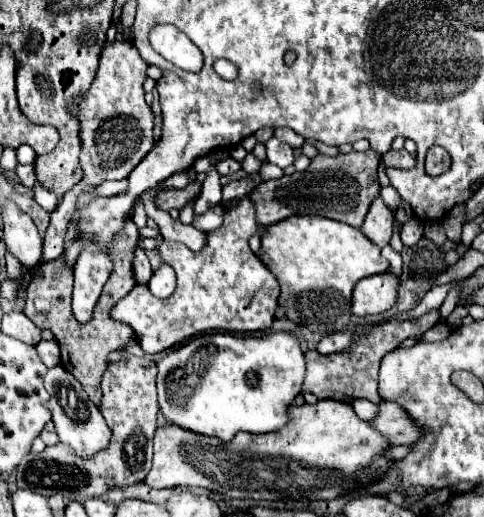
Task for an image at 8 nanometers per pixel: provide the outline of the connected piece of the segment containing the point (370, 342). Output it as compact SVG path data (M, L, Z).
M432 310L432 312L420 316L418 320L386 322L382 326L376 326L372 334L356 338L352 348L348 348L346 352L322 356L316 350L308 350L306 352L306 368L308 370L306 370L306 378L304 378L304 384L302 384L302 392L312 392L318 398L334 398L334 400L340 400L340 402L352 402L354 398L366 398L366 400L378 404L380 402L380 396L378 396L378 368L380 368L380 360L384 358L384 354L398 348L398 344L404 338L422 336L438 320L440 320L440 312Z

